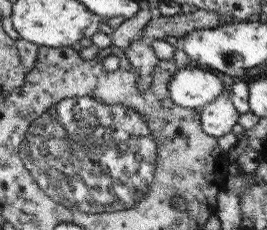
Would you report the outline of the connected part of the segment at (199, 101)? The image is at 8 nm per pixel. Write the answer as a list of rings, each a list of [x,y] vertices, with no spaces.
[[[190,67],[177,70],[168,83],[168,96],[176,106],[200,109],[224,90],[224,83],[206,68]]]

